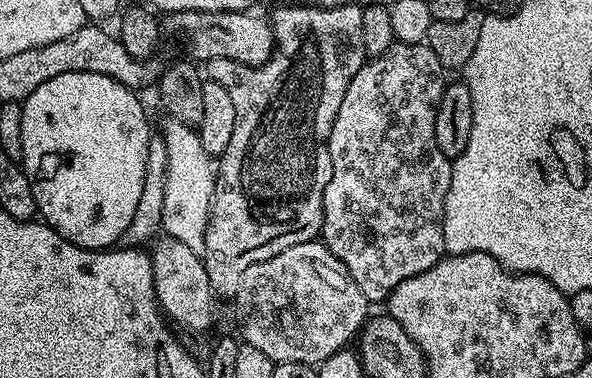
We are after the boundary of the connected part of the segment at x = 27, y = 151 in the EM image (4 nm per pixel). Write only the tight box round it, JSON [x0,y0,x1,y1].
[22,72,150,250]

